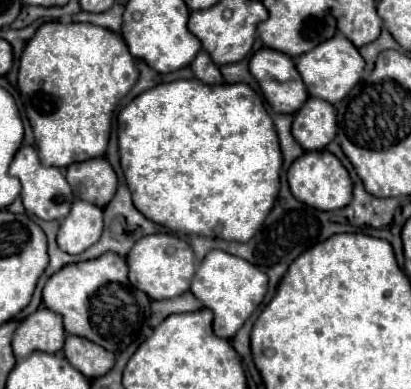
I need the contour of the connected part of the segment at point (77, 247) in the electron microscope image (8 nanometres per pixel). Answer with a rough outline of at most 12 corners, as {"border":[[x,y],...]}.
{"border":[[73,201],[57,243],[79,255],[99,241],[103,209]]}

